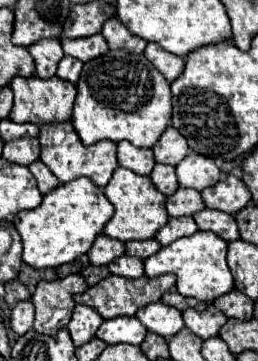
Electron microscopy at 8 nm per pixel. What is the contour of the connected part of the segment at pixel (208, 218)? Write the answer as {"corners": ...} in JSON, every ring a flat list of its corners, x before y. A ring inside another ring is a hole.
{"corners":[[204,208,204,210,196,212,192,218,194,218,198,230,210,230,210,232,218,234,218,236,220,236,222,240,226,240,226,242,232,242,232,240,238,240,238,238,240,238,236,220,234,220,234,216,228,214,228,212]]}

